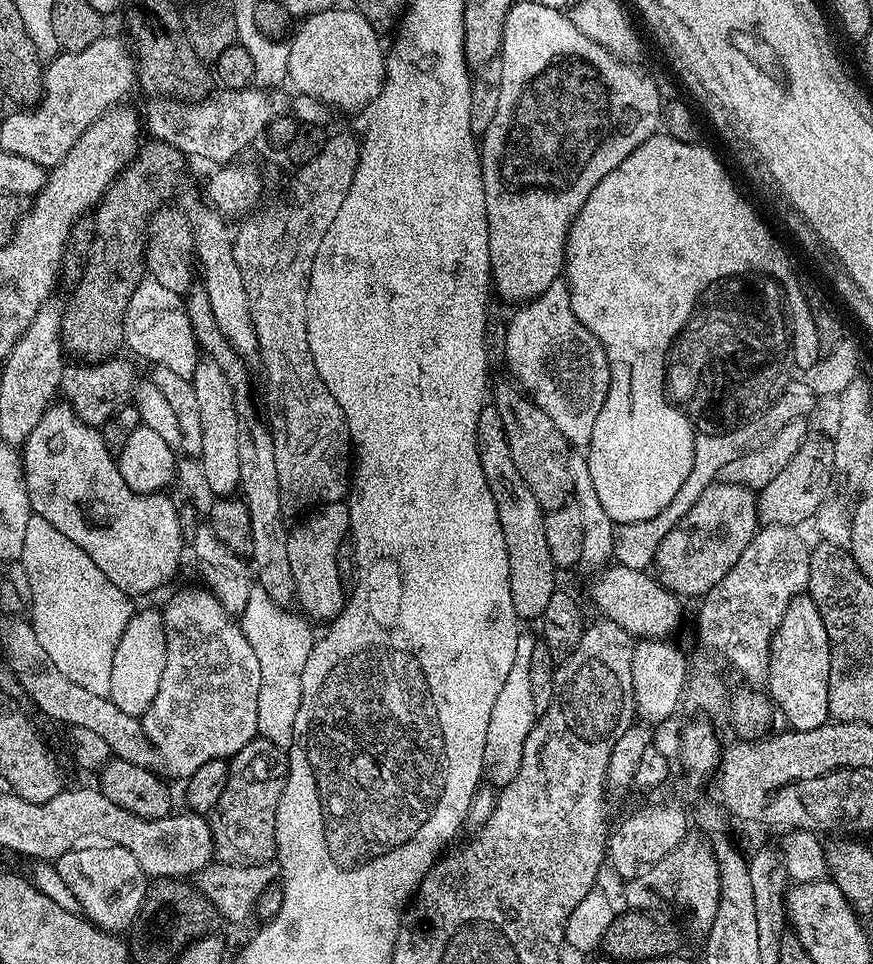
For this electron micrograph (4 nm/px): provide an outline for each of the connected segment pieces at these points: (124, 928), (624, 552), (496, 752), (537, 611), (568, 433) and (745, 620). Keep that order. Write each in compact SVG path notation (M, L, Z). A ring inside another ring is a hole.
M75 848L68 853L62 854L54 861L58 874L70 886L70 890L80 904L80 912L91 920L98 928L113 934L124 934L132 927L136 915L140 913L140 907L144 901L144 895L150 883L149 877L145 876L142 866L138 866L138 858L130 854L130 850L121 848Z
M735 432L733 436L704 436L699 438L695 450L694 467L692 467L690 474L686 474L686 482L682 482L682 490L678 490L678 494L674 494L673 504L666 506L666 510L662 510L662 514L658 514L646 522L615 525L615 563L641 570L647 569L655 561L658 546L666 538L666 534L670 534L670 530L674 530L678 526L678 522L682 522L684 512L680 510L694 506L694 502L698 502L698 498L702 498L704 491L711 484L717 483L722 466L726 466L726 462L734 462L734 458L742 458L746 454L748 454L748 436L744 436L744 432Z
M528 634L518 638L518 650L514 650L514 663L510 665L510 674L506 674L506 682L502 682L502 691L498 693L498 702L494 702L494 710L490 712L490 727L486 730L486 754L484 767L487 781L497 789L505 788L518 774L518 766L522 766L522 746L526 746L526 738L536 724L538 715L534 710L533 697L530 695L530 654L537 644Z
M485 403L484 409L478 414L476 445L478 458L482 462L482 474L486 474L486 486L490 486L490 494L494 494L498 522L502 526L502 538L510 558L510 598L514 598L514 610L521 621L539 621L550 598L558 590L558 569L550 558L550 546L546 546L546 513L538 498L530 494L530 486L522 482L518 466L514 466L514 457L510 455L510 446L502 426L502 414L498 414L495 403Z
M563 279L556 280L538 298L519 305L511 313L506 330L506 368L509 368L511 379L519 384L526 395L536 403L538 410L558 426L558 430L568 439L569 445L576 450L587 449L594 434L594 422L598 422L598 414L608 397L610 390L610 366L606 358L606 350L578 322L574 310L570 306L570 290Z
M777 524L757 529L725 578L699 603L698 632L703 644L713 648L750 682L763 683L767 679L773 634L790 602L807 589L811 547L798 533L796 528Z

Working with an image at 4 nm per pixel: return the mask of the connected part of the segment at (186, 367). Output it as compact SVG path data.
M151 278L141 280L130 298L130 306L126 306L124 348L132 351L133 357L141 356L142 359L149 360L149 365L190 378L197 361L202 358L202 351L196 343L181 293L166 290L162 282Z

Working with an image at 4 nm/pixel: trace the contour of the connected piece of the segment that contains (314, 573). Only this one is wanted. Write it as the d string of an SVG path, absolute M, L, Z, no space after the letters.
M340 501L338 503L328 503L319 505L313 509L304 519L306 519L296 530L291 529L288 534L288 561L294 579L295 601L299 603L301 613L311 621L324 620L331 622L344 608L346 599L346 590L342 588L344 583L337 566L337 554L342 544L345 543L349 535L351 524L349 522L349 510L347 503Z

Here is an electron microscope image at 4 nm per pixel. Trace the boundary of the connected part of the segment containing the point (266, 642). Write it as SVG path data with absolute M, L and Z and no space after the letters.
M254 586L250 590L250 602L246 602L246 610L240 613L238 623L246 634L246 642L250 642L258 657L258 666L262 666L256 727L259 739L269 740L274 746L287 750L292 747L294 718L298 718L298 706L302 702L302 670L306 658L310 658L314 635L303 615L287 616L284 612L285 609L276 604L266 590Z

